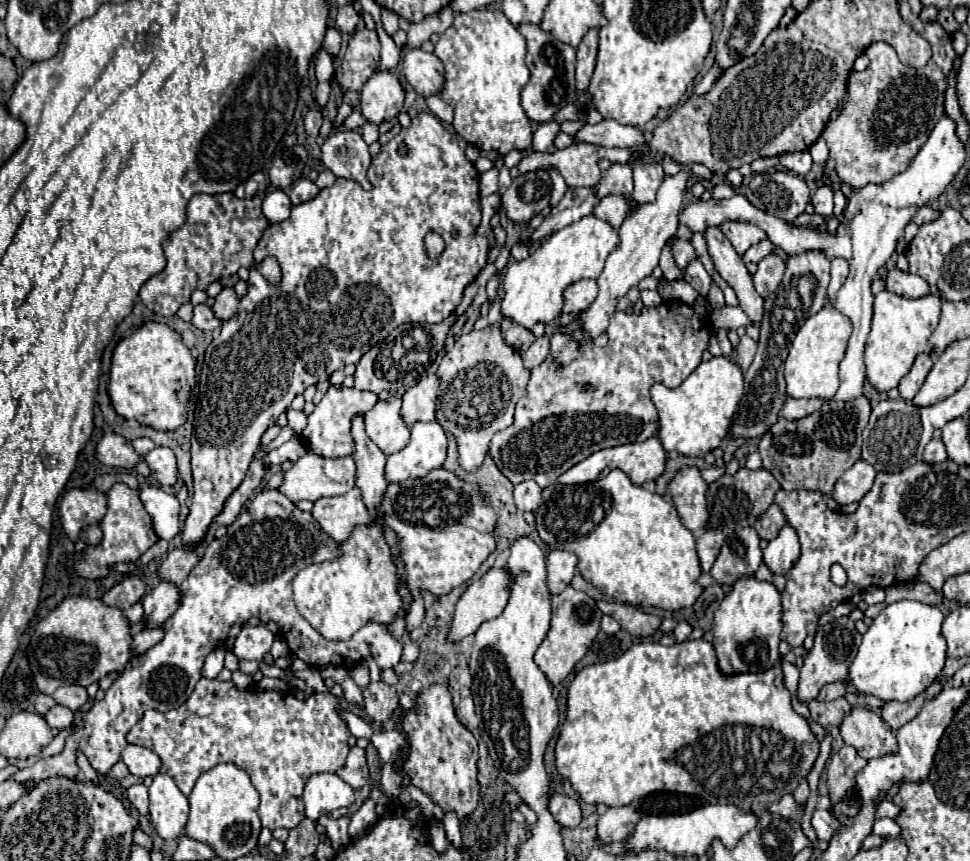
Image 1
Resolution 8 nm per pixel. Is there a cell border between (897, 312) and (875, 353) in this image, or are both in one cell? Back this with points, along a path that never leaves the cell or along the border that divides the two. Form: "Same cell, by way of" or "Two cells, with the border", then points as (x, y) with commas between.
Same cell, by way of (896, 339)

